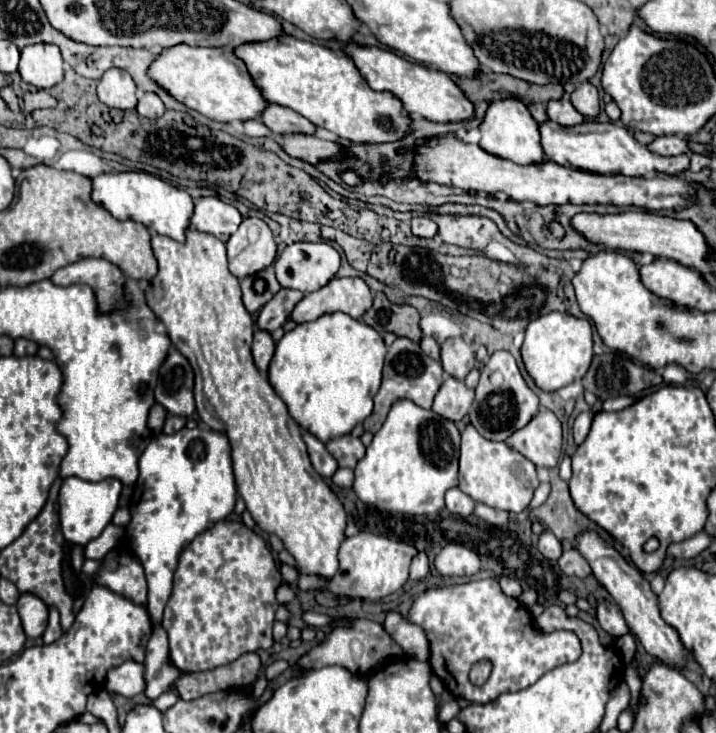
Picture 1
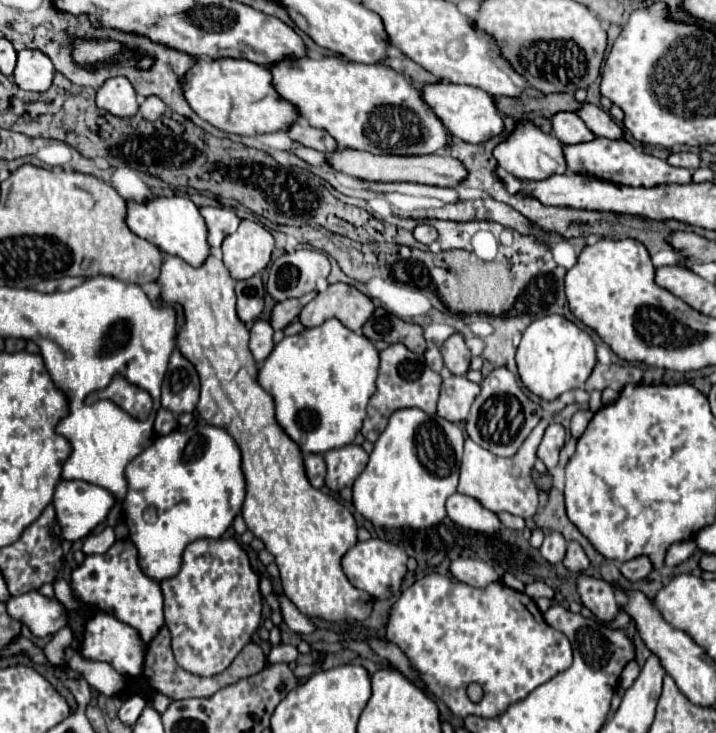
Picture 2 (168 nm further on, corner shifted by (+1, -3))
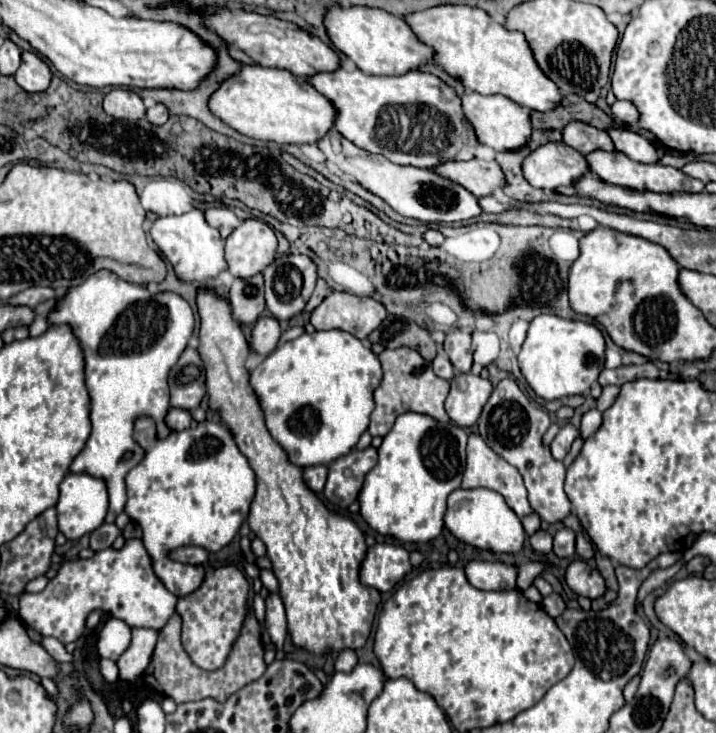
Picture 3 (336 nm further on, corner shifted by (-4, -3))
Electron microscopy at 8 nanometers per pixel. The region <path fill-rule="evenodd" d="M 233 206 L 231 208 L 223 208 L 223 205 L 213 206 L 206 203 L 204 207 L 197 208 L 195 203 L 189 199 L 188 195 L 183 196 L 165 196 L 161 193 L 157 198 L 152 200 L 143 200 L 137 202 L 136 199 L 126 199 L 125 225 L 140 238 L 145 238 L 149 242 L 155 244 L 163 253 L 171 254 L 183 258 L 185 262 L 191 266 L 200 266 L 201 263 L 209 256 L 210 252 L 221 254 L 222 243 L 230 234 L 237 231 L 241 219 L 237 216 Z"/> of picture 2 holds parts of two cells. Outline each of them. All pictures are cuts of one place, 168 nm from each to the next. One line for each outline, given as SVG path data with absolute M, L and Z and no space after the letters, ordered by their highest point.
M161 193L152 200L137 202L126 199L125 225L140 238L155 244L163 253L183 258L191 266L200 266L212 251L207 242L206 224L200 209L189 199L188 195L165 196Z
M206 203L200 208L201 217L204 218L206 224L206 237L212 253L221 254L222 243L230 234L237 231L241 219L237 216L233 206L231 208L223 208L223 205L213 206Z

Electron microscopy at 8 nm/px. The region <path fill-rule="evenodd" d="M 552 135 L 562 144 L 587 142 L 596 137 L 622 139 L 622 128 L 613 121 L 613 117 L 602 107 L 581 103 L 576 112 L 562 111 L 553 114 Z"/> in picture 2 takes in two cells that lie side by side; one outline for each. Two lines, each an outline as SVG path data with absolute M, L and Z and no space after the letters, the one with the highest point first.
M591 102L581 103L581 107L575 112L587 128L596 137L622 139L624 132L622 128L613 121L613 117L603 110L602 107L591 104Z
M557 112L553 114L550 121L552 122L552 135L556 136L562 144L577 144L596 138L575 112Z

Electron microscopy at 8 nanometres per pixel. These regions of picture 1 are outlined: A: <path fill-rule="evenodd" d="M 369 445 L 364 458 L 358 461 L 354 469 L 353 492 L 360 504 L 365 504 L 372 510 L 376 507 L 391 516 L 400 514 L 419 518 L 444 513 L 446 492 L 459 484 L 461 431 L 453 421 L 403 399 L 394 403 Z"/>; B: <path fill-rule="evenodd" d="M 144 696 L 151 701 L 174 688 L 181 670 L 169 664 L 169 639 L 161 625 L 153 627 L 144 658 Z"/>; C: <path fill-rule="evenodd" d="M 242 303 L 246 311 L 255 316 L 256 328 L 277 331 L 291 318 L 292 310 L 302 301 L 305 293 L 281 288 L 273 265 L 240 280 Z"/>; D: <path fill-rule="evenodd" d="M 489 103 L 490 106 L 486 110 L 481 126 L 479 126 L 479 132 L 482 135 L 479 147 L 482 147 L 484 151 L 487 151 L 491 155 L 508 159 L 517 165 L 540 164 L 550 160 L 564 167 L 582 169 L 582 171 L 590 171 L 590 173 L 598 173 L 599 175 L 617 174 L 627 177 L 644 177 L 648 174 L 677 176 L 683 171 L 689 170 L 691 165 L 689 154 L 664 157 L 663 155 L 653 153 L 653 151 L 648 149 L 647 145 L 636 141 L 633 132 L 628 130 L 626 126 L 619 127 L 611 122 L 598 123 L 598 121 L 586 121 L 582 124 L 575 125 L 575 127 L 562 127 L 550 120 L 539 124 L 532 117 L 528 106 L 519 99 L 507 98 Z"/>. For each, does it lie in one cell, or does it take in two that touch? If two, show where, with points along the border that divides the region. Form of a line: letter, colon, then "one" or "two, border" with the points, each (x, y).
A: one
B: one
C: two, border (281, 288), (267, 302), (254, 315)
D: two, border (540, 124), (538, 128), (540, 144), (547, 159)

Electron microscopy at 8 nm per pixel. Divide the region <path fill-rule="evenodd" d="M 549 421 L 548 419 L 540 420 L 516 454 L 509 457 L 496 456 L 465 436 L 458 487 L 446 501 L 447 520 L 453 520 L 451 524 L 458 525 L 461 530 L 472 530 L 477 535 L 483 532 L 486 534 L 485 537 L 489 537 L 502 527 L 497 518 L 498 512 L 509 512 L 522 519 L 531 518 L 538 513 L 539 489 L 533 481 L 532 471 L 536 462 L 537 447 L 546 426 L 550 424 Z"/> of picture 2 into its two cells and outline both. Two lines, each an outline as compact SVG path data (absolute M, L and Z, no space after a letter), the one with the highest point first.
M542 419L532 434L523 441L516 454L496 456L465 436L464 452L460 465L460 476L456 492L478 500L481 506L493 513L509 512L522 519L533 517L539 511L538 491L532 477L536 462L536 450L550 420Z
M456 491L447 497L446 511L447 520L453 520L451 524L458 525L461 530L472 530L477 535L483 532L489 537L502 527L497 513L485 509L475 498Z

